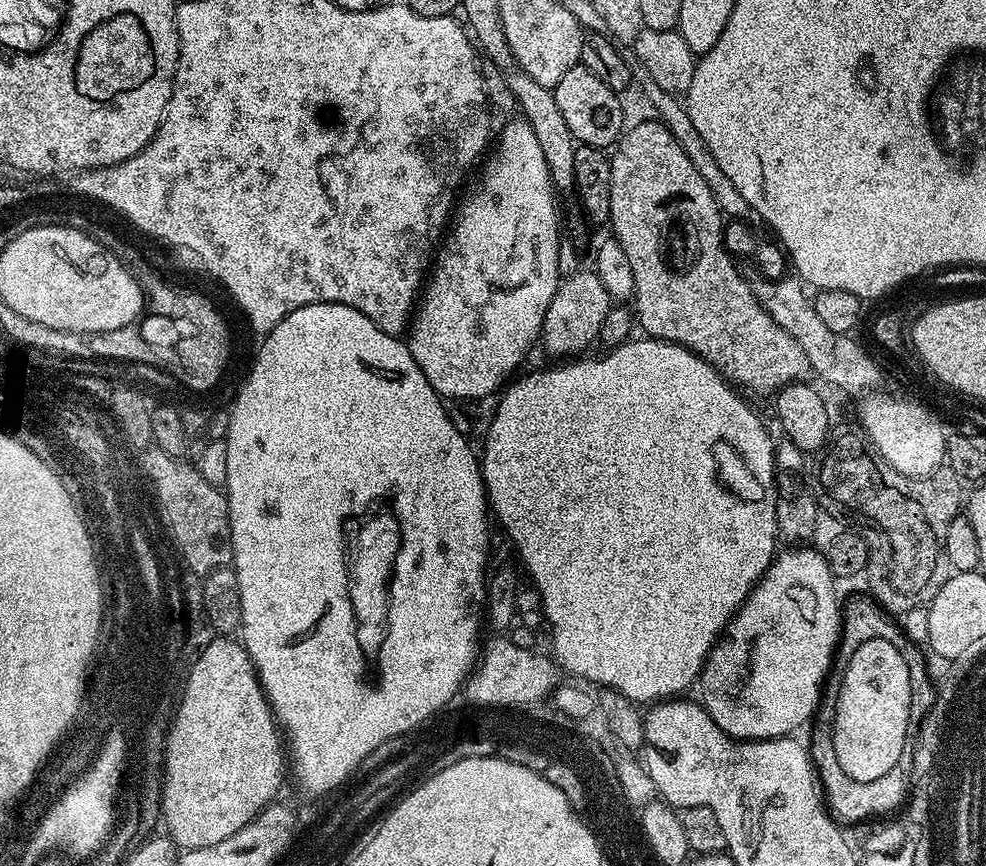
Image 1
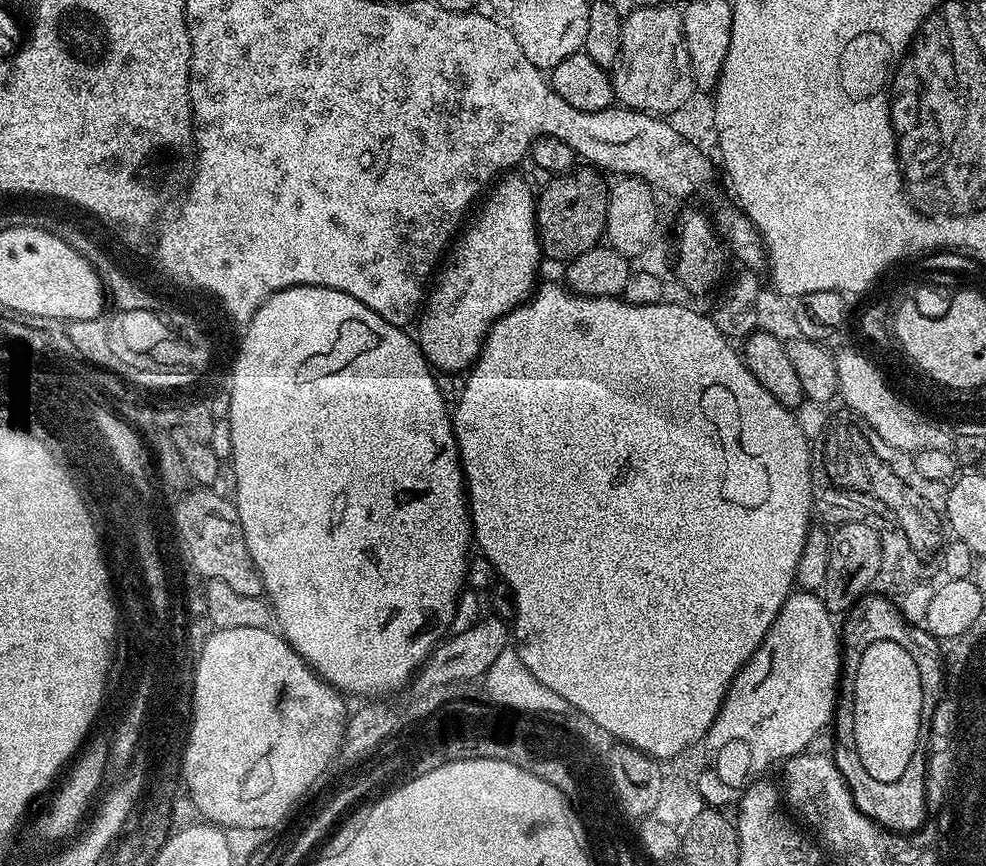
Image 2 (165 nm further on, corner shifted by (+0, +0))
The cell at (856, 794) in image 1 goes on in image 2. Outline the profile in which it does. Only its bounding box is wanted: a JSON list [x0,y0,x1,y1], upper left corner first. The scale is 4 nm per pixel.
[832,595,930,834]

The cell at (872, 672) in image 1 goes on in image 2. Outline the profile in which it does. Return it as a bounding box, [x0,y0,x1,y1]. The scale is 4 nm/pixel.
[854,642,922,782]

